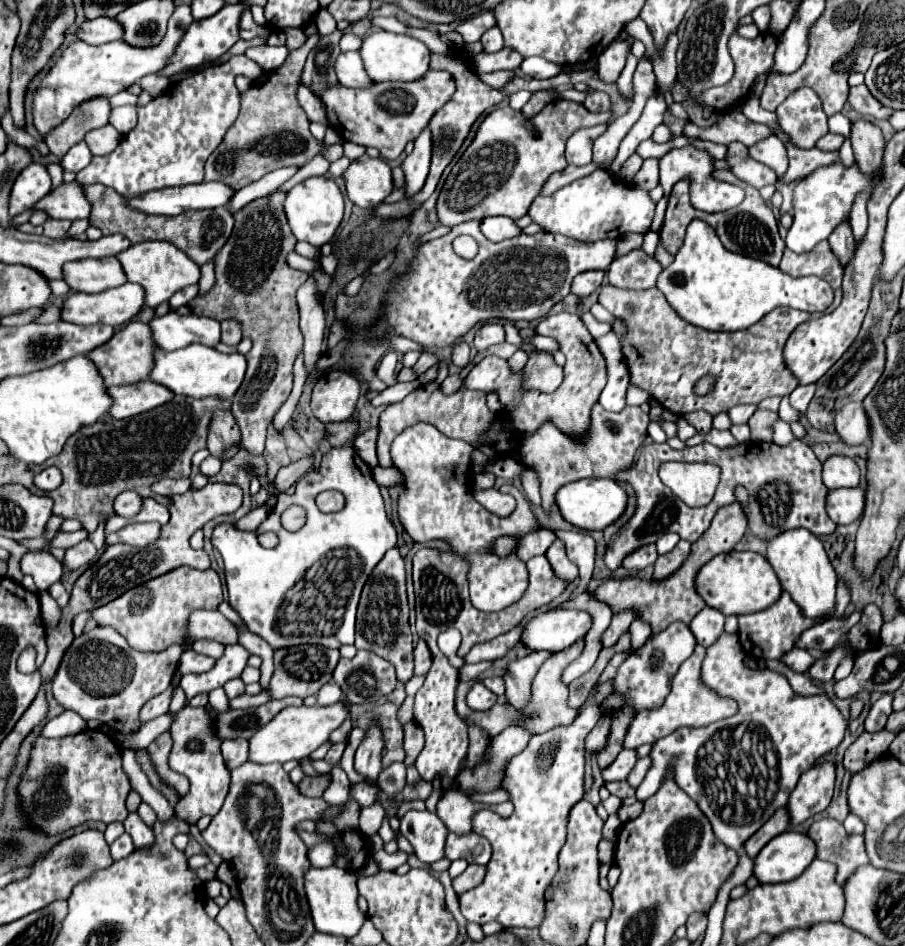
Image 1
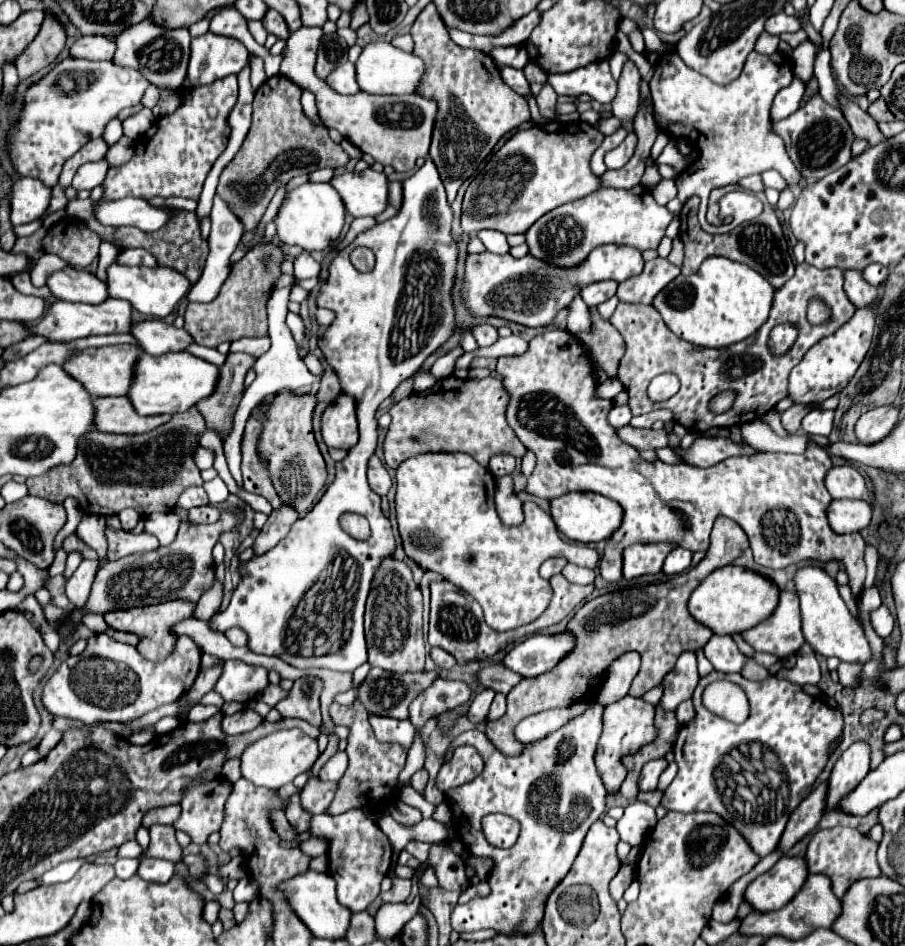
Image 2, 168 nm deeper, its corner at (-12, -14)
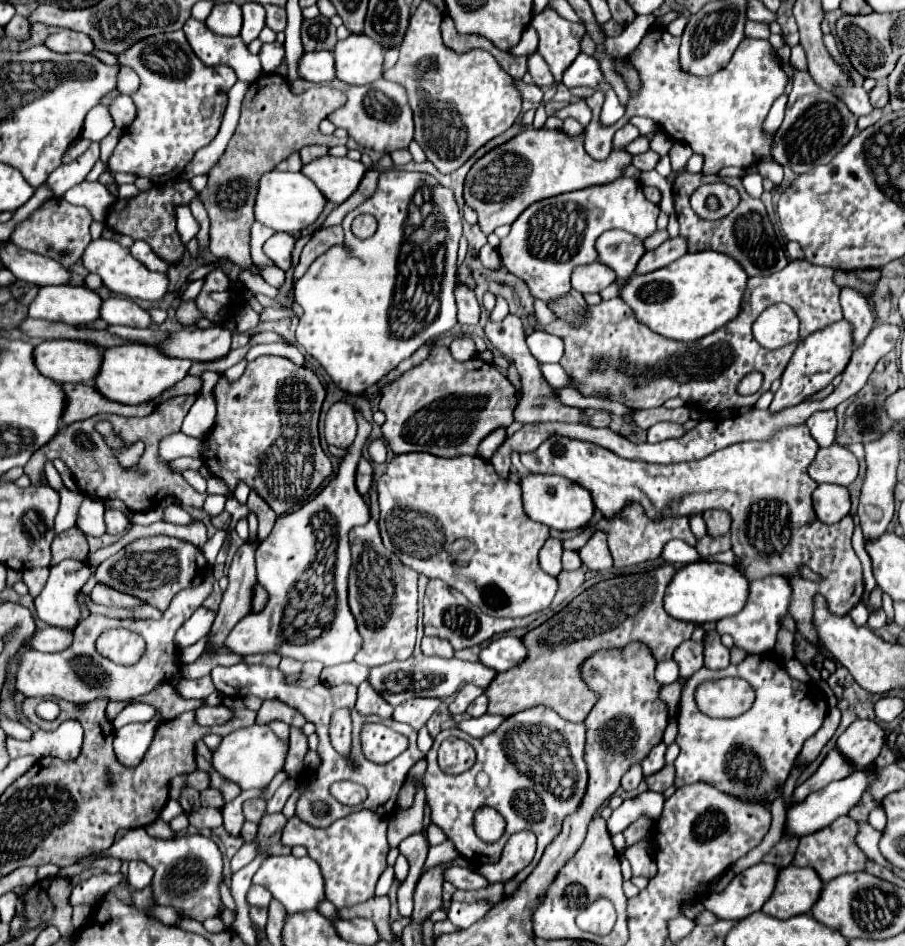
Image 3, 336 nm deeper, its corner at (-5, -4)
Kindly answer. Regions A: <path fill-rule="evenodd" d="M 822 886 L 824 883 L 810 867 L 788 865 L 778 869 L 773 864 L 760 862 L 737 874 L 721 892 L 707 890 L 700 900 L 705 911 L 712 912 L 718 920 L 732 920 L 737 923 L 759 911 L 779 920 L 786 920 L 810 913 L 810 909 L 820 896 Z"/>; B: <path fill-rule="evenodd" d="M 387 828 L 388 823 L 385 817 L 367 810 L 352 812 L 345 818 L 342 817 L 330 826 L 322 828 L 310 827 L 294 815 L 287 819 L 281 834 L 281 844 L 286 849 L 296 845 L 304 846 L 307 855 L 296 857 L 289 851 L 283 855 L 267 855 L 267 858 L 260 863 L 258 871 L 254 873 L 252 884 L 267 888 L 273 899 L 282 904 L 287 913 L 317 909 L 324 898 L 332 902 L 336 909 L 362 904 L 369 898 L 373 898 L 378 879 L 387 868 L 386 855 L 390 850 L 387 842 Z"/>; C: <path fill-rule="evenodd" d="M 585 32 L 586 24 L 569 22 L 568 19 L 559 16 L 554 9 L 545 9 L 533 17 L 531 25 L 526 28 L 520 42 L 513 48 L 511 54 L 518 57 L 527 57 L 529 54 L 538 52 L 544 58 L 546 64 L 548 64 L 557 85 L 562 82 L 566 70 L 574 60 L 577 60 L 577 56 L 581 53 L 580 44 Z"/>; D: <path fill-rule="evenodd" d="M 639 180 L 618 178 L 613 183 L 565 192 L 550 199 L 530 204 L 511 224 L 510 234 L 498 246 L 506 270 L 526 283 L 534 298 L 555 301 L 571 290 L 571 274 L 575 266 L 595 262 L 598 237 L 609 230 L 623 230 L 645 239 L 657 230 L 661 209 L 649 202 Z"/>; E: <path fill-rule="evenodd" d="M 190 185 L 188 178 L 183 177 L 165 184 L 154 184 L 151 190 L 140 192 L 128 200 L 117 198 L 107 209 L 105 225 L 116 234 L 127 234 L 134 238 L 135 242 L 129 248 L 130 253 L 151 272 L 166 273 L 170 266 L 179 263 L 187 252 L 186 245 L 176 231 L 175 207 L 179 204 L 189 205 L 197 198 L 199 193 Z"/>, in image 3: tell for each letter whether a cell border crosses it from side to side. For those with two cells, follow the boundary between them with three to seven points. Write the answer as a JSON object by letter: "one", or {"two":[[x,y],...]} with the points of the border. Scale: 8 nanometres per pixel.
{"A":{"two":[[779,869],[774,880],[773,890],[761,906],[761,910]]},"B":{"two":[[306,855],[313,859],[320,869],[325,897]]},"C":{"two":[[531,25],[538,36],[537,51]]},"D":"one","E":{"two":[[135,241],[142,240],[154,252],[171,264]]}}

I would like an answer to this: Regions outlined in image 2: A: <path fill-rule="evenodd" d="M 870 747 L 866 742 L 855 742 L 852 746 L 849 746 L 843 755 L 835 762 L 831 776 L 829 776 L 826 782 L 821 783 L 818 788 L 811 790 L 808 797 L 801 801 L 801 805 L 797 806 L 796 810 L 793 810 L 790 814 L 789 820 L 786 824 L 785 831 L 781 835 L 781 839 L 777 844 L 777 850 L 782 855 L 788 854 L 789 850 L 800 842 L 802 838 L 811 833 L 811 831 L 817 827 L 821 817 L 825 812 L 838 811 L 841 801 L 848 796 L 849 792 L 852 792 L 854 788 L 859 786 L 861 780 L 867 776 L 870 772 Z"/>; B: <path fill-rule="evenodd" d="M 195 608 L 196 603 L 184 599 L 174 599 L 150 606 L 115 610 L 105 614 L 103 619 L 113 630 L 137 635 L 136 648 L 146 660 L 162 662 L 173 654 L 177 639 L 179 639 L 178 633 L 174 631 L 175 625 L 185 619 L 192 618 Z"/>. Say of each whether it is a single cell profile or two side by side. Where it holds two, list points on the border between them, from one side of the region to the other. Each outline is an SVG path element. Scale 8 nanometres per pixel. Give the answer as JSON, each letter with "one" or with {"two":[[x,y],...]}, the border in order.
{"A":{"two":[[826,782],[824,797],[824,807],[826,810]]},"B":"one"}

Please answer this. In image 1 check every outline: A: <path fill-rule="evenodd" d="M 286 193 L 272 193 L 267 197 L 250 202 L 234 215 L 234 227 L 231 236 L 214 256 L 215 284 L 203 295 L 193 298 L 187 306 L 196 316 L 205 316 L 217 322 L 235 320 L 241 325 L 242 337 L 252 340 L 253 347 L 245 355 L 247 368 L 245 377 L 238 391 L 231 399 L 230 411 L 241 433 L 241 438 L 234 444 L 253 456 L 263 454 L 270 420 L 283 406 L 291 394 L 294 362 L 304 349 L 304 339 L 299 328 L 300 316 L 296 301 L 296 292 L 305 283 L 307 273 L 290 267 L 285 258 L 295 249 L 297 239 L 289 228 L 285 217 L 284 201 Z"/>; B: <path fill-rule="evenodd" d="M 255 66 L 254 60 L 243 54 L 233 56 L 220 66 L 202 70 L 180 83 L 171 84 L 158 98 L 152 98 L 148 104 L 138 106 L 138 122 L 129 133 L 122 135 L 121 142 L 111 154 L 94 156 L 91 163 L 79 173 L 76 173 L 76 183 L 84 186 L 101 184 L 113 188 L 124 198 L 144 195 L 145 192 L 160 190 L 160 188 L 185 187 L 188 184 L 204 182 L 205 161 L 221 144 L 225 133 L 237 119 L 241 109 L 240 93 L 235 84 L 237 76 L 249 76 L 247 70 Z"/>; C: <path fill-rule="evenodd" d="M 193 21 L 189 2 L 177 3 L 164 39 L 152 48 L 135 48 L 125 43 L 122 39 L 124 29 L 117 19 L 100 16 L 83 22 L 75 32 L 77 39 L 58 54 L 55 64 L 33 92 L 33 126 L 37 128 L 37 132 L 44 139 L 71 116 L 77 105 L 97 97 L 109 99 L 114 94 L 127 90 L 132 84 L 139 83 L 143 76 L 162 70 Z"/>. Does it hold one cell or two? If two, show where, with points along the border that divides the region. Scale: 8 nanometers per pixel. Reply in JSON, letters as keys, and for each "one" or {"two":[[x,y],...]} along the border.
{"A":"one","B":"one","C":{"two":[[77,39],[95,45],[121,39]]}}

